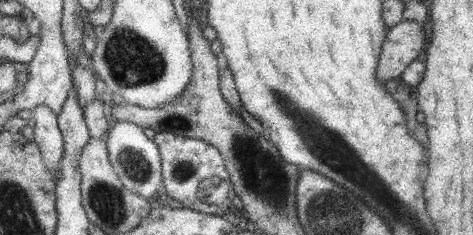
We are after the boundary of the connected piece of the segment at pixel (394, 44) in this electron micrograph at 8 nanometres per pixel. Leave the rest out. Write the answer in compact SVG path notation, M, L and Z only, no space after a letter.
M401 20L386 32L380 60L376 66L378 81L399 77L425 46L423 26L413 21Z

